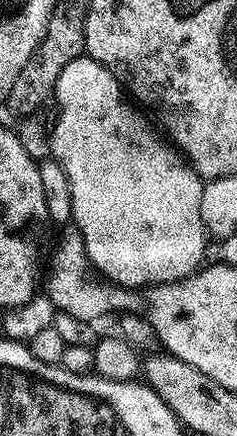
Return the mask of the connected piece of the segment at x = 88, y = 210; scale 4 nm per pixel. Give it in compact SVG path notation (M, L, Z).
M88 57L71 61L67 65L67 69L63 69L63 73L59 73L55 103L56 99L58 105L61 106L61 112L58 113L57 120L53 119L51 123L52 135L49 139L51 155L59 165L63 165L63 173L67 173L67 181L71 185L71 201L73 202L72 222L77 225L82 233L83 241L86 243L86 253L89 255L90 261L102 275L123 287L146 288L158 283L176 283L177 280L185 279L188 275L194 274L202 266L203 260L201 258L205 255L205 239L207 240L205 222L199 213L199 201L203 197L201 176L189 166L185 156L173 146L172 142L162 138L158 128L156 126L153 128L140 115L142 112L127 98L121 82L103 65L99 65L99 61Z

